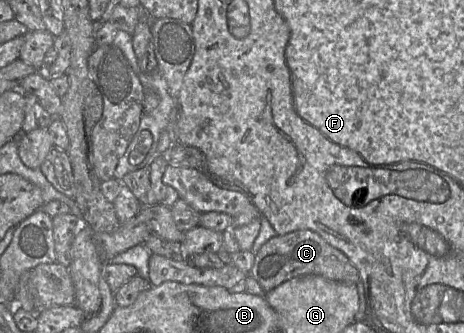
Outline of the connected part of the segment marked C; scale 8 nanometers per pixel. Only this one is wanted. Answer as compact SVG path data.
M308 229L277 234L269 239L255 254L250 275L265 293L287 280L305 275L319 275L330 280L355 284L360 280L359 271L342 251Z

